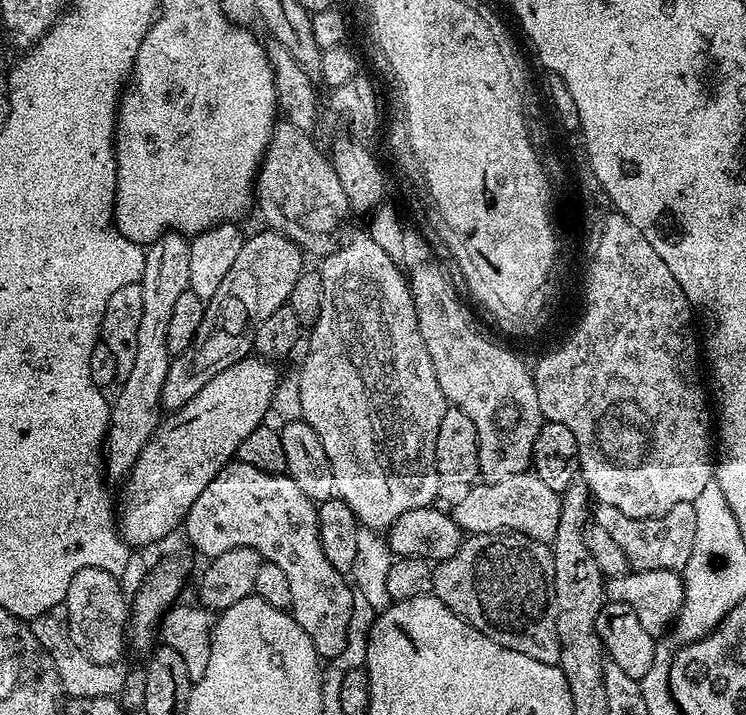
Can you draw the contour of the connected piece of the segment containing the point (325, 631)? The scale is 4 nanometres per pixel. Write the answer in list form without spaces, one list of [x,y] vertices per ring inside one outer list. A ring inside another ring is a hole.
[[[239,462],[227,464],[221,472],[212,479],[210,486],[198,494],[194,506],[186,514],[182,532],[188,535],[188,540],[204,555],[211,558],[218,554],[226,554],[226,550],[249,548],[260,555],[261,561],[279,566],[290,581],[290,609],[298,626],[306,630],[308,637],[314,642],[314,650],[321,658],[340,656],[348,644],[348,627],[352,624],[352,598],[354,588],[346,579],[345,573],[334,570],[322,550],[322,542],[318,538],[317,505],[287,474],[279,472],[263,472],[254,466],[246,466]]]

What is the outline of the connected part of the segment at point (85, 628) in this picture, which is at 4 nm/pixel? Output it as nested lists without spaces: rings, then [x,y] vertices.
[[[83,568],[74,574],[70,590],[64,599],[69,636],[90,661],[98,664],[115,664],[126,648],[126,629],[130,615],[130,600],[124,597],[121,581],[106,570]]]

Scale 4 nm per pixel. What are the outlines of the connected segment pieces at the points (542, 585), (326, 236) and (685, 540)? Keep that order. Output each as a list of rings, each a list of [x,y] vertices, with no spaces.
[[[482,532],[469,535],[460,543],[458,549],[450,558],[439,561],[432,569],[432,591],[443,604],[454,614],[458,614],[470,626],[474,626],[482,634],[486,634],[494,642],[506,646],[510,650],[518,650],[518,654],[526,654],[530,658],[538,658],[538,662],[559,665],[560,647],[558,646],[558,626],[556,625],[556,603],[554,602],[554,558],[552,549],[547,544],[538,542],[529,536],[517,532]]]
[[[287,122],[277,123],[272,130],[272,137],[268,143],[264,161],[260,164],[260,171],[256,175],[254,200],[257,205],[260,203],[261,214],[272,223],[269,225],[275,231],[283,232],[292,240],[302,242],[305,253],[313,252],[316,258],[320,258],[325,255],[326,250],[333,247],[331,232],[347,218],[348,214],[350,215],[350,207],[346,193],[342,190],[339,174],[335,172],[335,166],[325,153],[323,156],[316,149],[312,138],[309,133],[298,130],[298,126]]]
[[[678,502],[674,510],[654,518],[630,518],[614,506],[597,503],[594,508],[594,522],[614,538],[614,543],[626,554],[629,569],[645,572],[646,570],[670,570],[680,572],[690,562],[690,553],[694,551],[695,519],[692,502]]]

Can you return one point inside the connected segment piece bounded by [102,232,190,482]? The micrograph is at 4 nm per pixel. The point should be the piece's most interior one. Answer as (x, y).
(133, 418)

